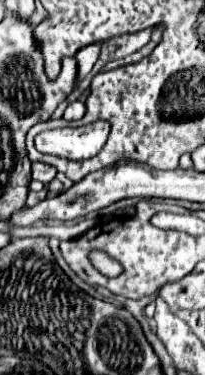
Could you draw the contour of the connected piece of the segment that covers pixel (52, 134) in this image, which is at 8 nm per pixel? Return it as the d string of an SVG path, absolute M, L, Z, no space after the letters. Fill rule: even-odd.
M93 121L85 127L57 129L41 133L37 137L37 149L41 153L53 153L69 159L87 159L93 157L109 137L107 121Z

